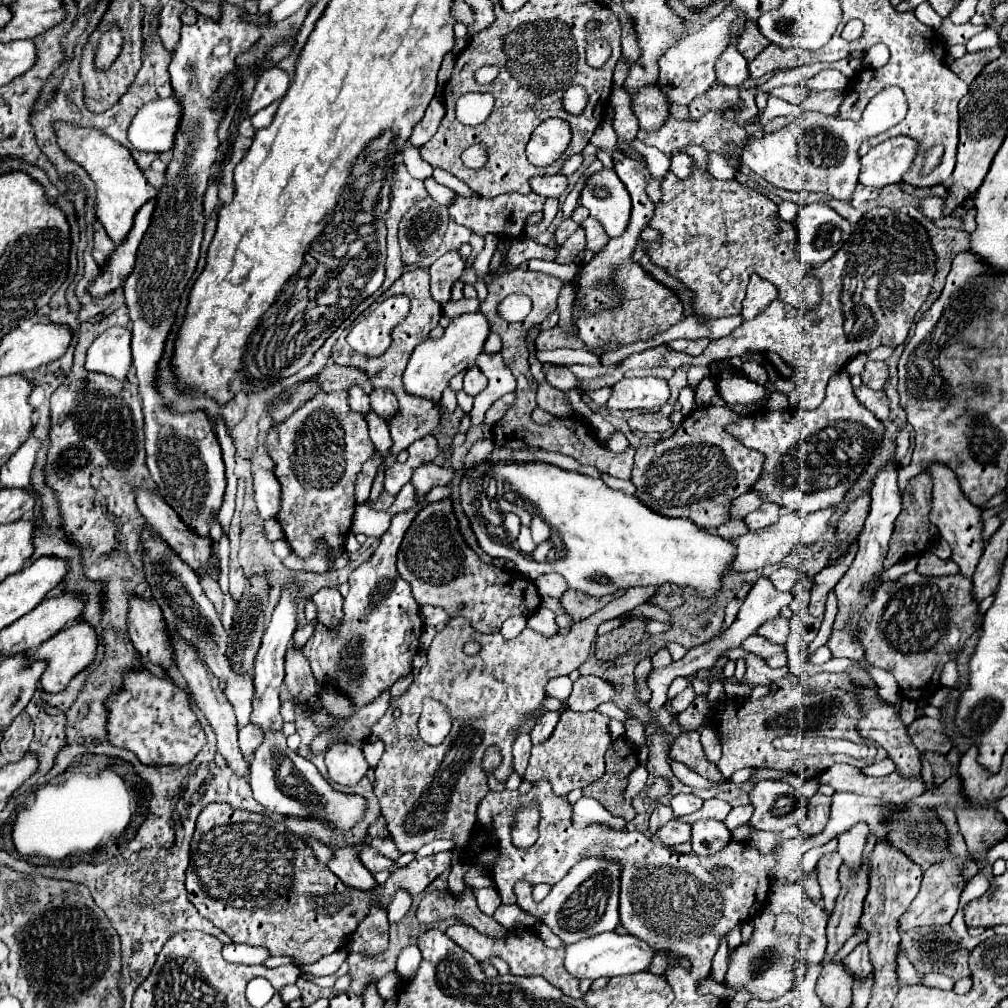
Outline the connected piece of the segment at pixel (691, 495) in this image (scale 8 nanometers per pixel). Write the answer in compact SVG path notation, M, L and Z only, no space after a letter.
M725 406L697 408L683 420L671 438L661 440L659 444L641 446L635 452L635 466L631 472L631 482L637 488L635 494L641 504L661 516L689 518L711 532L727 522L731 500L751 490L761 476L765 460L763 454L745 448L725 432L727 422L731 424L737 418L739 416Z

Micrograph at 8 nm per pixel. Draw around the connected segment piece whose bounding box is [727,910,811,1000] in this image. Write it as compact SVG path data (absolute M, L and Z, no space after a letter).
M763 910L755 918L755 932L747 946L739 946L729 956L729 970L727 970L727 986L737 990L745 988L751 992L751 996L757 1000L773 1000L787 993L792 987L795 974L793 964L795 956L799 952L805 952L811 940L807 936L779 936L773 932L775 916L771 910Z

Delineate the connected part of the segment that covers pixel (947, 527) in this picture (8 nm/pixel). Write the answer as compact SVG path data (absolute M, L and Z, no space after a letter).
M931 462L925 472L931 474L931 480L933 480L933 498L931 498L929 520L939 528L941 538L949 542L949 546L953 550L953 558L951 560L957 562L957 566L961 568L961 574L971 578L973 572L975 572L975 566L977 566L977 562L979 562L979 558L983 554L981 510L977 506L973 506L971 502L967 502L967 498L959 490L959 480L957 480L955 472L949 470L949 466Z

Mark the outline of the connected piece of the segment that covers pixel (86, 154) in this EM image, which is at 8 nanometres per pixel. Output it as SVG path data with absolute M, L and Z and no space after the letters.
M55 122L53 128L55 128L55 136L57 136L57 144L59 144L61 152L67 158L71 158L73 162L77 162L81 168L85 168L85 172L89 174L89 178L95 184L97 220L103 224L107 236L115 244L123 242L133 226L135 212L147 200L155 198L157 190L143 178L143 172L135 164L131 152L125 146L121 146L119 142L115 142L113 138L107 138L107 134L103 134L101 130L81 128L81 126L67 124L67 122Z

